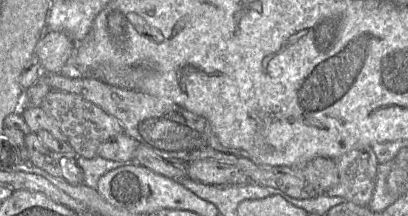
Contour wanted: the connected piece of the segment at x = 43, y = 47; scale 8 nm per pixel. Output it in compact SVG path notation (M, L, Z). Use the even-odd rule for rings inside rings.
M45 30L34 48L42 71L61 73L64 65L73 54L75 42L66 34Z

